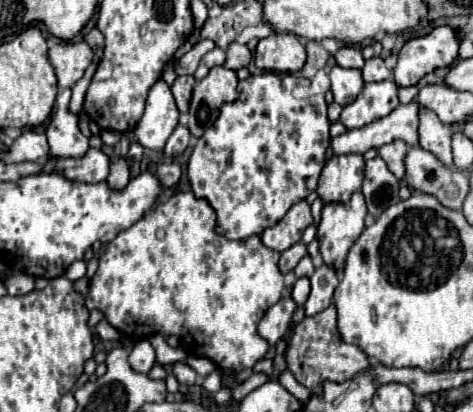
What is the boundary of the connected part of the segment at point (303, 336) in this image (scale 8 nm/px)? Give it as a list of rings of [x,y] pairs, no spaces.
[[[330,305],[322,313],[306,317],[302,323],[294,327],[294,333],[286,349],[286,365],[294,379],[316,395],[316,391],[320,391],[322,381],[332,379],[336,383],[342,383],[344,379],[356,377],[360,371],[364,371],[364,367],[370,367],[372,363],[364,355],[364,351],[360,351],[360,347],[348,345],[340,339],[340,333],[336,329],[336,307]]]

